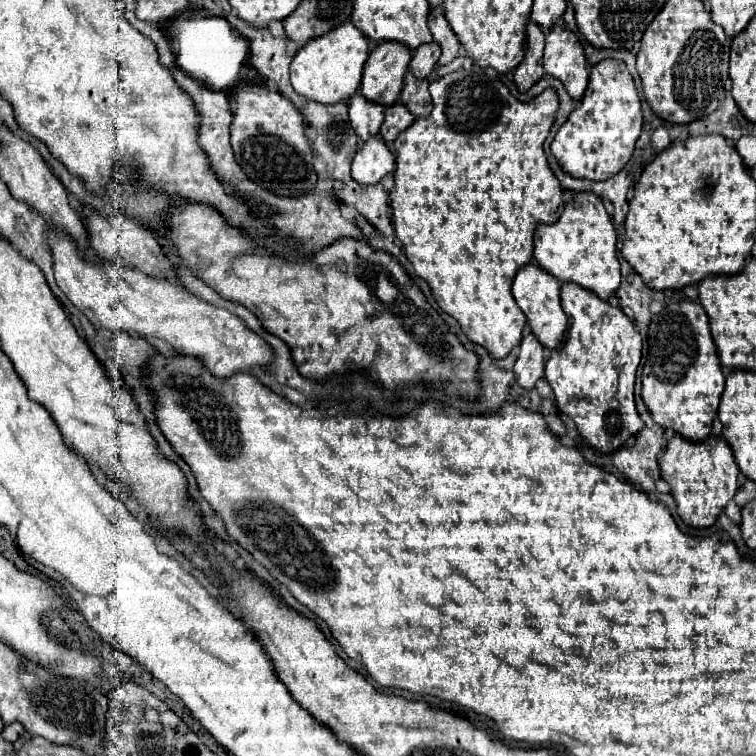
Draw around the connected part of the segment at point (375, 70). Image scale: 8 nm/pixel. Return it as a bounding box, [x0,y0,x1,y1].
[359,42,411,108]

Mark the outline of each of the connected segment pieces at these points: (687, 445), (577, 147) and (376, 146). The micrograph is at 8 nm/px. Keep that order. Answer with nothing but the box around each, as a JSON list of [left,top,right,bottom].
[[659,436,739,528],[551,60,641,182],[351,140,395,186]]

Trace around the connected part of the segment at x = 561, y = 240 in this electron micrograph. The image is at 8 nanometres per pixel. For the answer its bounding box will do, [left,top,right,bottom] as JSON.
[535,192,621,300]

